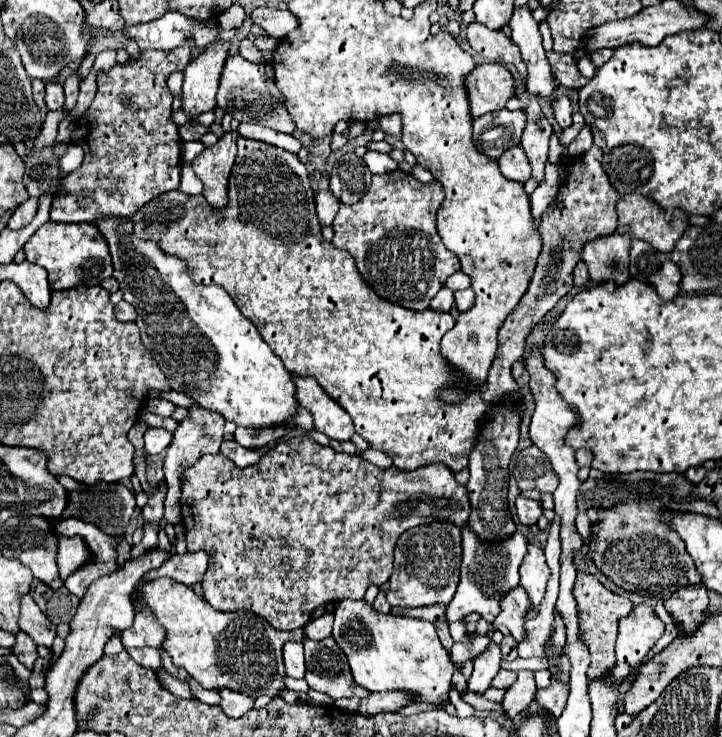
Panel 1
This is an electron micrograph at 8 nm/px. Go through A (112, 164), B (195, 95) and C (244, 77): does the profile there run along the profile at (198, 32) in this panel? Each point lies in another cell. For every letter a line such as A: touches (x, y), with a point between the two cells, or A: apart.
A: touches (162, 49)
B: touches (208, 43)
C: apart

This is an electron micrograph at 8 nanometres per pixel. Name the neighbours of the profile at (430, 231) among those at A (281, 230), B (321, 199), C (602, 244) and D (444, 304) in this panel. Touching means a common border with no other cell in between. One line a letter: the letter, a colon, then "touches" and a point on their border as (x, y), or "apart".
A: touches (370, 286)
B: touches (336, 214)
C: apart
D: touches (434, 296)

